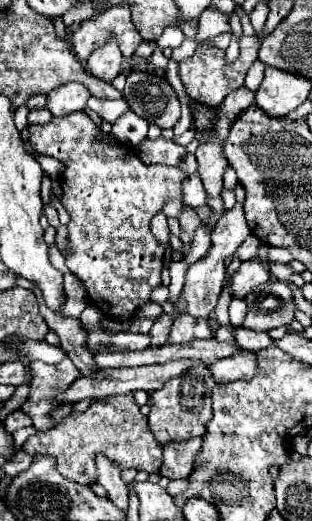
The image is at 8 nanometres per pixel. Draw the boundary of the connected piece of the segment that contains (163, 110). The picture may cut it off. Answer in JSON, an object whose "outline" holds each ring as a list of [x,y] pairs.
{"outline":[[[137,70],[129,72],[123,98],[137,116],[157,124],[159,128],[173,128],[181,116],[181,102],[175,90],[165,78],[155,74]]]}

